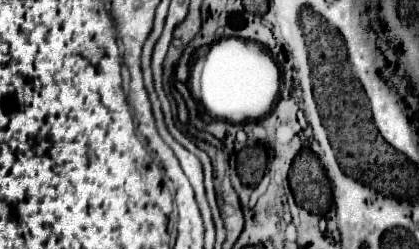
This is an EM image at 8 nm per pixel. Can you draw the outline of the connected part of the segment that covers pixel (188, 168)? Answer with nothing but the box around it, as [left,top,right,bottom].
[149,92,213,228]

